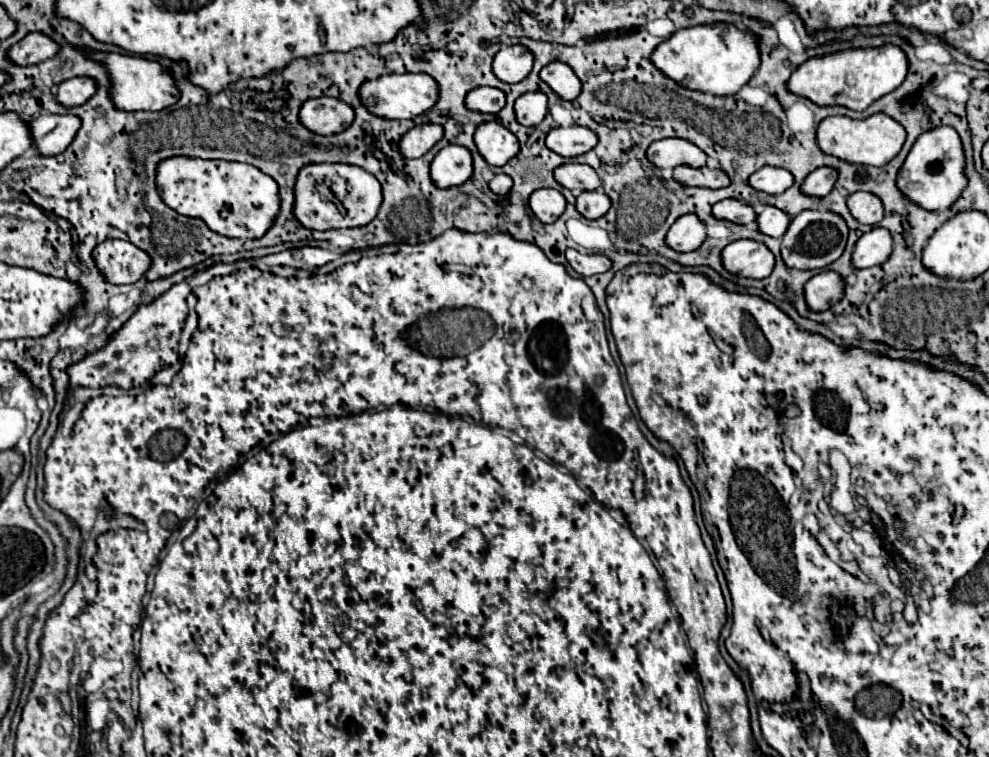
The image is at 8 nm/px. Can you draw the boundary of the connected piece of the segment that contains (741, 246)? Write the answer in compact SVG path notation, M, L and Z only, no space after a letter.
M735 240L727 244L721 258L729 272L747 278L767 278L775 268L773 252L755 240Z

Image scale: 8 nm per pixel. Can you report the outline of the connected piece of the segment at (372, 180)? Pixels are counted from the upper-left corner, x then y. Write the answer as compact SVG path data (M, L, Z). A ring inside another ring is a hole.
M309 164L299 172L293 212L309 230L355 228L369 224L377 216L381 200L383 194L379 180L363 168L347 164Z

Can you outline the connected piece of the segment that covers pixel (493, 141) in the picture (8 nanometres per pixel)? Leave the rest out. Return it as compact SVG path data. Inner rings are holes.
M497 120L483 122L477 126L475 144L481 156L493 166L503 166L519 152L517 136Z

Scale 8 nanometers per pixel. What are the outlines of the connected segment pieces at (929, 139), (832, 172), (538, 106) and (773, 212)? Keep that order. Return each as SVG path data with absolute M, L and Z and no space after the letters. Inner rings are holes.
M939 126L917 138L897 176L899 190L925 210L945 210L967 188L963 144L955 128Z
M821 166L805 178L801 190L809 196L821 198L821 196L827 196L833 190L833 184L837 184L837 168Z
M527 92L515 102L517 122L523 126L537 126L547 116L547 96L545 92Z
M763 206L763 210L759 212L757 216L757 222L759 222L759 230L763 234L769 234L769 236L783 236L789 228L789 214L787 212L781 212L779 208L773 208L773 206Z

